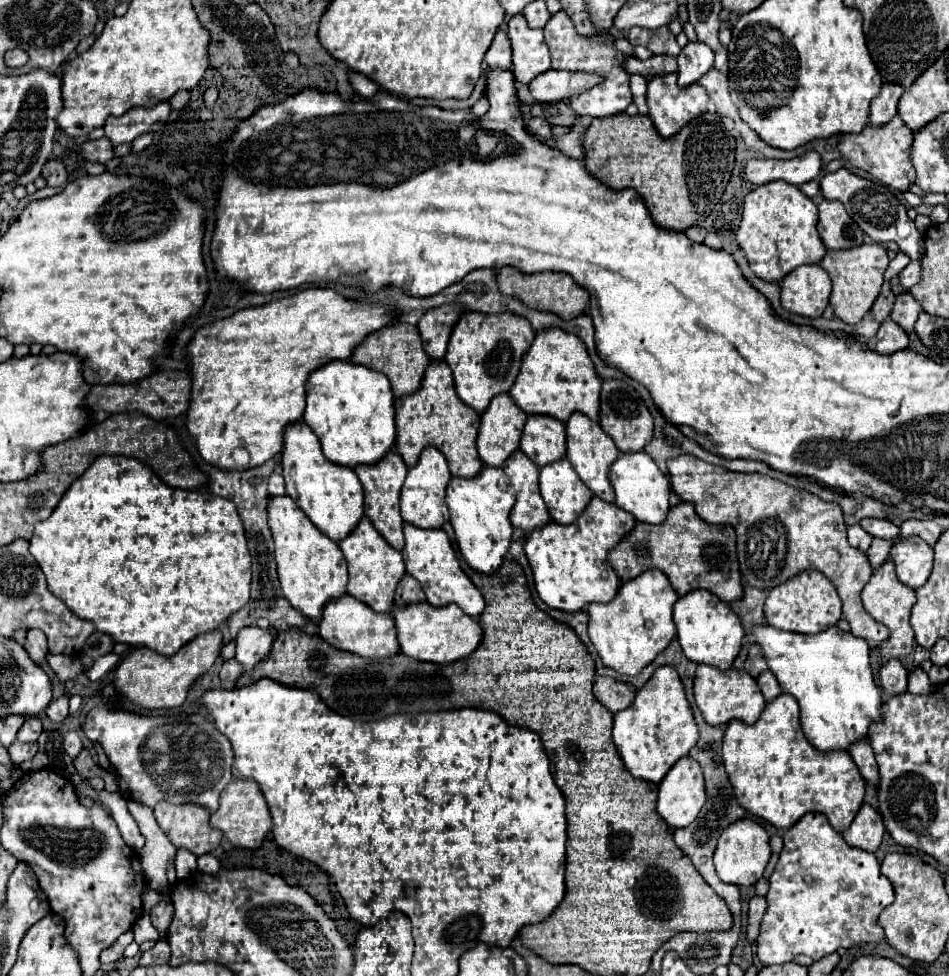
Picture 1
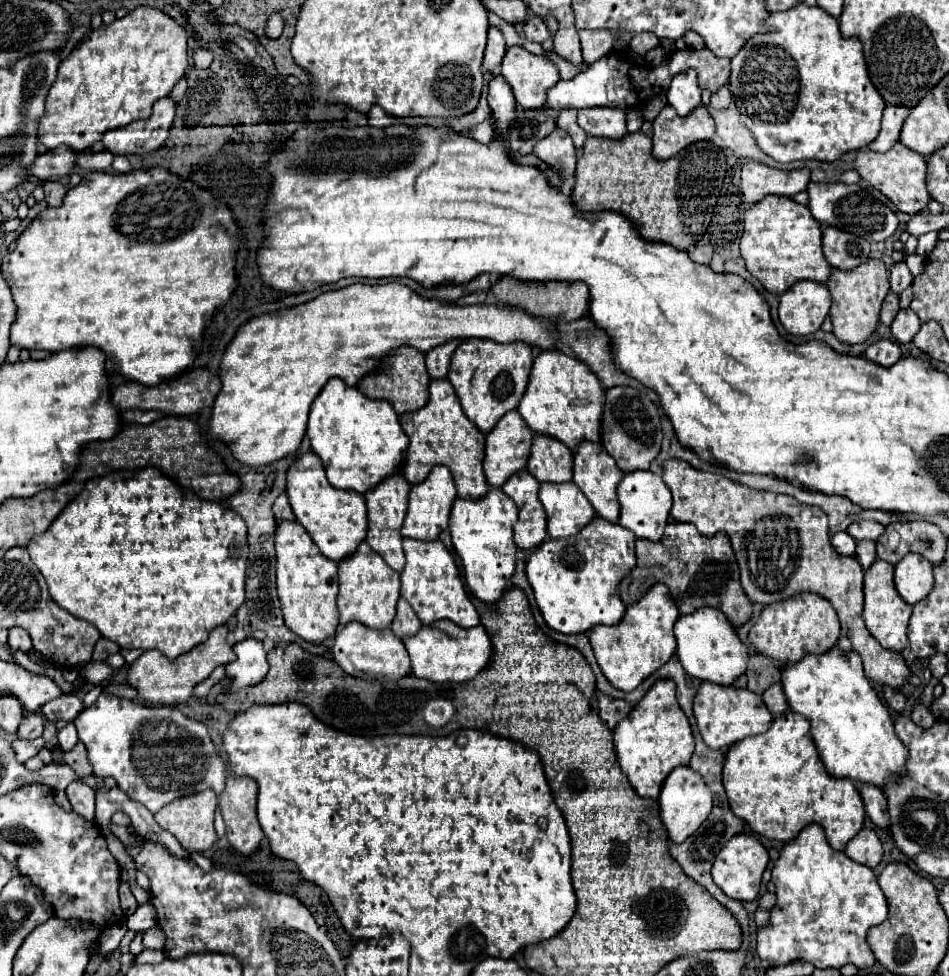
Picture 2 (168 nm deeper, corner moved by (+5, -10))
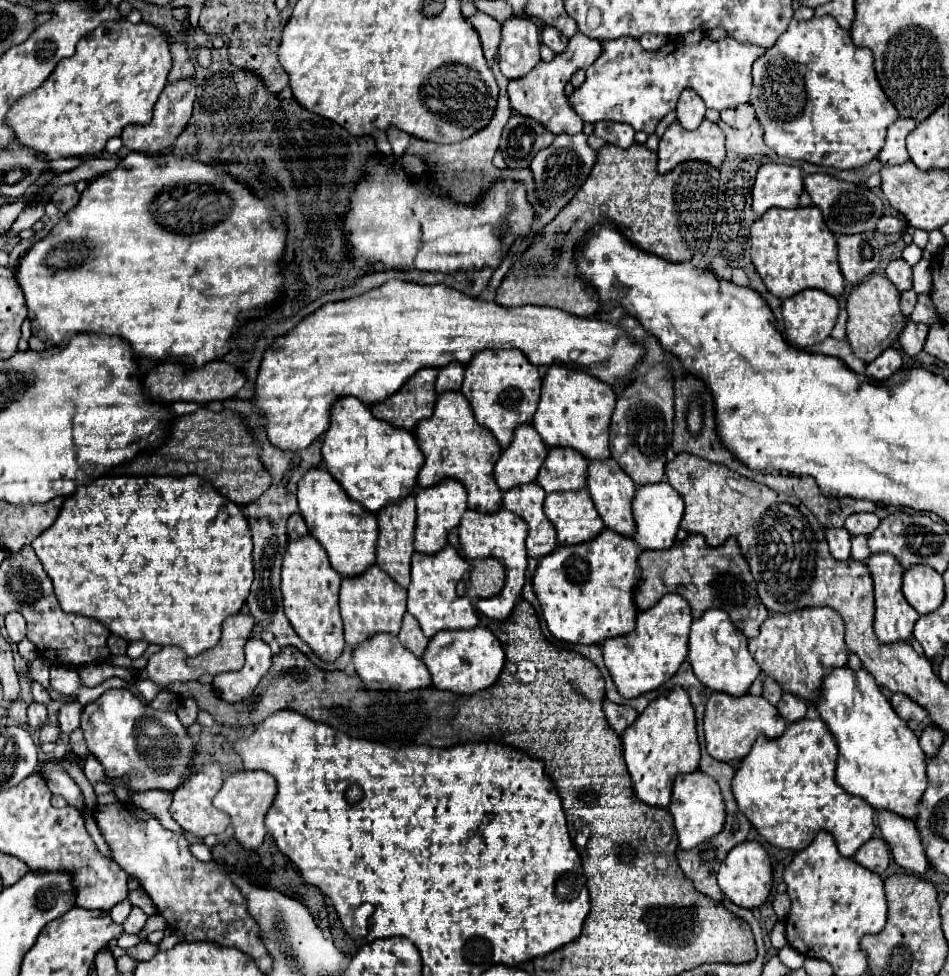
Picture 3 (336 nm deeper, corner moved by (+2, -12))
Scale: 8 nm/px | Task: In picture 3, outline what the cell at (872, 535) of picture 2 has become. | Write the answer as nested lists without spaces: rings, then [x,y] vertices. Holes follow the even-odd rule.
[[[858,512],[858,514],[852,514],[846,518],[844,528],[850,534],[868,534],[868,532],[872,532],[872,528],[876,528],[876,524],[880,524],[880,518],[876,514]]]

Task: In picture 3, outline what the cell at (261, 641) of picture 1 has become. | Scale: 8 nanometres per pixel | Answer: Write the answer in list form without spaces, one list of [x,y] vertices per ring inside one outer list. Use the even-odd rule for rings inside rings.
[[[250,638],[246,642],[246,664],[242,666],[242,670],[214,676],[212,688],[226,702],[238,702],[248,698],[260,678],[268,672],[270,658],[270,646],[260,638]]]

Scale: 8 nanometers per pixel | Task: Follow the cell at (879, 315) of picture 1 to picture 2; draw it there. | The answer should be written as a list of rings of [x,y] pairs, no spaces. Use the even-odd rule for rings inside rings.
[[[889,292],[889,294],[885,296],[885,300],[883,300],[881,314],[879,314],[879,322],[885,324],[885,326],[889,326],[889,324],[893,322],[893,318],[895,318],[897,310],[899,310],[899,296],[893,294],[893,292]]]

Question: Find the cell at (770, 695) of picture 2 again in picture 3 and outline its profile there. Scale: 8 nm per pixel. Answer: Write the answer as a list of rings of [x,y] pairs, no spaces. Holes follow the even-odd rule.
[[[784,694],[776,708],[778,708],[780,716],[782,716],[788,724],[794,724],[796,720],[802,720],[802,718],[806,716],[806,710],[808,710],[806,704],[804,704],[800,698],[792,696],[792,694]]]

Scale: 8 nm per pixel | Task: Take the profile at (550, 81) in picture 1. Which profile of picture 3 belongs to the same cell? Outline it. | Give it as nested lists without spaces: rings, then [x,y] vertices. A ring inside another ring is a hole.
[[[632,36],[602,40],[600,58],[586,70],[586,82],[570,96],[572,108],[584,122],[612,120],[626,122],[634,130],[654,134],[656,124],[676,108],[682,90],[692,88],[716,112],[750,104],[752,96],[752,64],[764,56],[764,48],[732,38],[708,40],[696,44],[682,40],[666,42],[658,50],[644,50]]]

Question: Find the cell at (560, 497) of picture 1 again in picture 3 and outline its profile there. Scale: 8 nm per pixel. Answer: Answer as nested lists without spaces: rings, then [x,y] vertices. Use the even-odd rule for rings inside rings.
[[[588,490],[546,494],[544,512],[558,532],[558,544],[582,544],[594,540],[604,530]]]

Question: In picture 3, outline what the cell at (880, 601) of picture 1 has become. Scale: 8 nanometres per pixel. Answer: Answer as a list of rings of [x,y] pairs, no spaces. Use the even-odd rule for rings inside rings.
[[[872,554],[870,558],[864,560],[864,564],[868,566],[872,580],[874,580],[874,596],[876,596],[876,620],[874,620],[874,632],[878,636],[880,642],[890,644],[890,642],[898,642],[898,640],[906,640],[912,634],[912,628],[916,624],[916,620],[920,618],[920,614],[916,614],[916,610],[904,600],[902,594],[902,574],[904,568],[900,566],[900,562],[892,556],[892,554]]]

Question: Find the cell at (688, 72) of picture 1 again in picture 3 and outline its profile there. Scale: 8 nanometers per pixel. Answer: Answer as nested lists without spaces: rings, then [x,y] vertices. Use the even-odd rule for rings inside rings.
[[[684,90],[680,94],[678,106],[676,106],[676,116],[678,122],[686,128],[686,130],[696,130],[700,126],[700,122],[704,120],[704,102],[692,92],[692,90]]]

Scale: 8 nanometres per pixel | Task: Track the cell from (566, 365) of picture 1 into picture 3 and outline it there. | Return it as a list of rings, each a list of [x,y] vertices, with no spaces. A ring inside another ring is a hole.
[[[550,368],[542,382],[542,398],[532,426],[550,448],[574,448],[588,460],[610,458],[610,418],[616,406],[614,390],[598,378],[574,368]]]

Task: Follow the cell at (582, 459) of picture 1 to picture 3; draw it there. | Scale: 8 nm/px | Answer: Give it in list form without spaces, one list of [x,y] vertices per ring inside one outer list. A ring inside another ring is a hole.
[[[600,460],[600,462],[590,462],[588,466],[588,492],[592,494],[594,506],[604,520],[606,528],[614,530],[616,534],[624,536],[634,536],[636,532],[636,522],[632,514],[632,500],[636,496],[636,484],[630,480],[630,476],[616,464],[616,460]]]

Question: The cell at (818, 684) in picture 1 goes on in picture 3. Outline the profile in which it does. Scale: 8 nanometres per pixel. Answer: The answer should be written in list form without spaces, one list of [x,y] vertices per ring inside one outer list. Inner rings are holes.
[[[848,666],[836,668],[830,676],[824,678],[822,698],[816,704],[822,720],[828,724],[830,732],[838,742],[838,764],[836,764],[836,782],[852,796],[866,800],[874,810],[888,810],[902,818],[916,820],[920,798],[928,786],[926,776],[926,754],[918,744],[918,736],[908,728],[908,724],[894,712],[892,704],[876,686],[874,678],[862,668],[858,670],[858,684],[856,672]]]

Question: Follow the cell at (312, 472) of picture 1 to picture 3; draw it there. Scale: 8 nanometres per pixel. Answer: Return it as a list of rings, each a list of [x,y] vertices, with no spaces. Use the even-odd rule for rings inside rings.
[[[314,468],[300,480],[298,488],[298,506],[308,524],[310,534],[326,548],[332,568],[342,578],[354,578],[364,574],[366,568],[376,562],[376,540],[378,540],[378,522],[376,516],[364,510],[360,504],[352,502],[344,488],[322,468]]]

